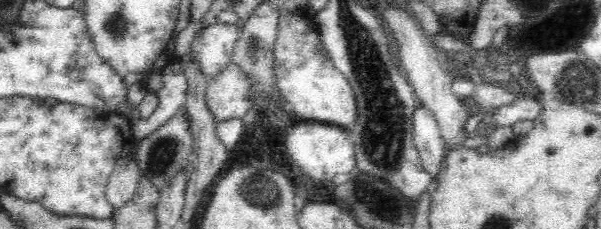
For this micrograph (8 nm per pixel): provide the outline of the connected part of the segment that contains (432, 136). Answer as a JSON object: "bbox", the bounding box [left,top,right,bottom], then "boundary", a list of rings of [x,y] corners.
{"bbox":[413,105,447,181],"boundary":[[[419,105],[414,113],[413,136],[421,167],[430,175],[431,181],[436,181],[447,149],[441,142],[437,121],[427,109]]]}

